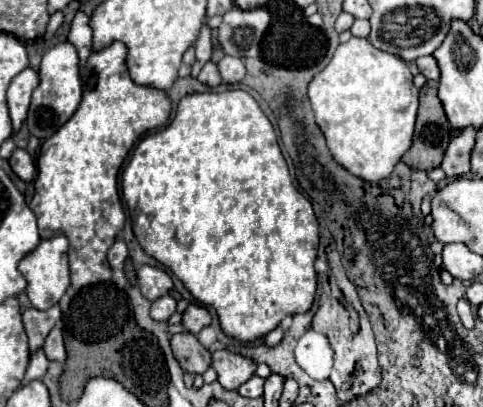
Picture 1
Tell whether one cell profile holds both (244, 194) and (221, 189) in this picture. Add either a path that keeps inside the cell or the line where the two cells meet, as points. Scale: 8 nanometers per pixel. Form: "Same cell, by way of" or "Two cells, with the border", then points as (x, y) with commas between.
Same cell, by way of (232, 192)

